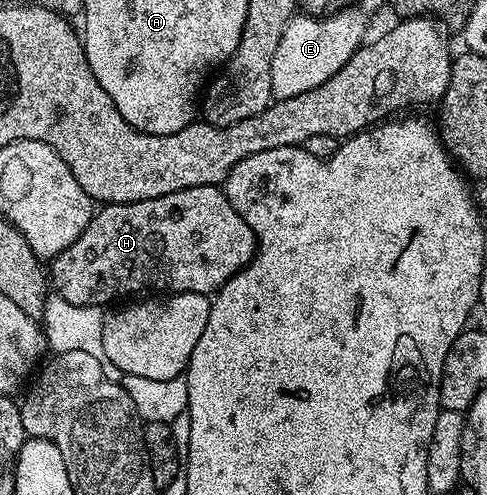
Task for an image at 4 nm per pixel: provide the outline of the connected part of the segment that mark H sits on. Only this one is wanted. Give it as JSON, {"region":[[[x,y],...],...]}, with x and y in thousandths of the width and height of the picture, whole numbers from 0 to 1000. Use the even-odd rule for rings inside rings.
{"region":[[[441,372],[398,376],[314,404],[211,414],[156,487],[105,527],[103,574],[144,612],[203,618],[220,618],[236,598],[255,598],[263,588],[279,590],[285,582],[322,582],[329,594],[441,594],[470,562],[515,533],[528,509],[526,477],[513,457],[505,457],[489,424],[480,424],[458,378]]]}

